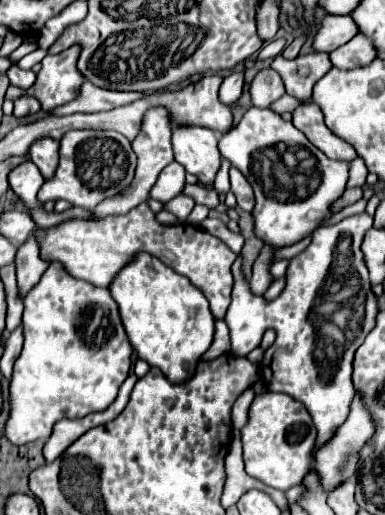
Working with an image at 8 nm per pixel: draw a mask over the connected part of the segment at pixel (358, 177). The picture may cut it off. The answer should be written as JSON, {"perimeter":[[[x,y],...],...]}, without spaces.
{"perimeter":[[[360,157],[354,159],[352,165],[350,165],[350,177],[348,177],[346,187],[348,187],[348,189],[352,189],[352,187],[362,187],[364,181],[366,181],[366,175],[368,175],[368,169],[366,169],[364,161],[362,161]]]}

